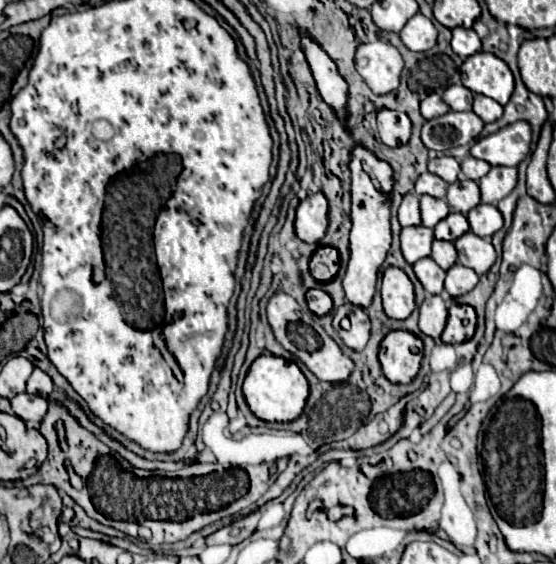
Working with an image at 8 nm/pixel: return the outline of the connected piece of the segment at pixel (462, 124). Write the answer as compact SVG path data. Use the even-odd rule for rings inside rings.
M449 111L437 119L425 121L421 131L421 141L427 149L447 151L455 145L473 143L481 135L483 127L485 123L473 111L465 113Z

